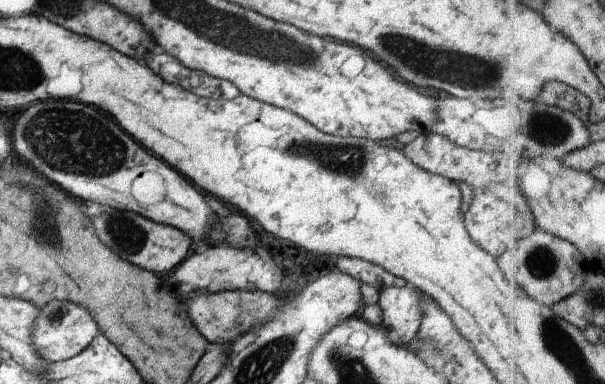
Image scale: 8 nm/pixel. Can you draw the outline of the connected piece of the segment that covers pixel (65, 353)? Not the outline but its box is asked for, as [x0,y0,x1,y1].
[31,298,99,363]

